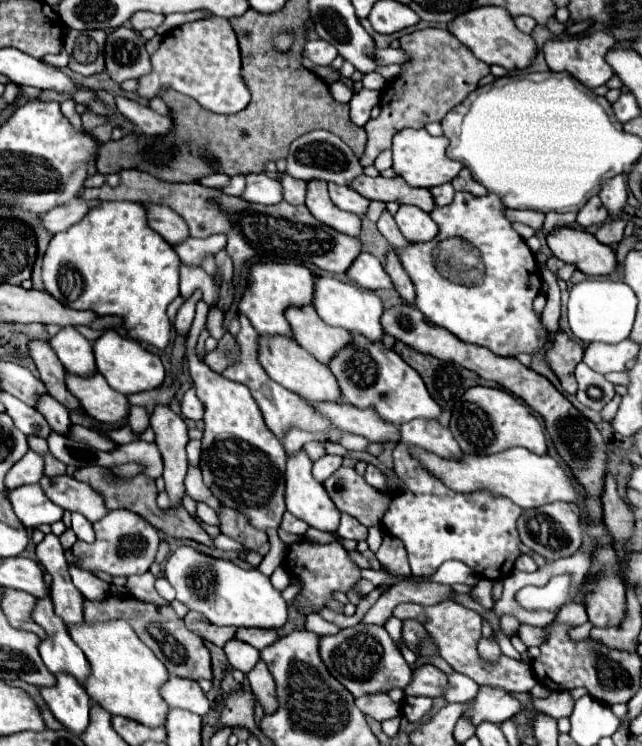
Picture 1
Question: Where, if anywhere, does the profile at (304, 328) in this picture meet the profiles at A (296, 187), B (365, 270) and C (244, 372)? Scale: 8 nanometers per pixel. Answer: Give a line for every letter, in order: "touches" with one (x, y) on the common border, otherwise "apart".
A: apart
B: apart
C: apart

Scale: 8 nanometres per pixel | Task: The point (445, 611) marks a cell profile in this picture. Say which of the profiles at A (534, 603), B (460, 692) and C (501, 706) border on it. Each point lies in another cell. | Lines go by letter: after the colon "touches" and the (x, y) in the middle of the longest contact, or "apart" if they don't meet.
A: apart
B: touches (467, 676)
C: touches (497, 686)

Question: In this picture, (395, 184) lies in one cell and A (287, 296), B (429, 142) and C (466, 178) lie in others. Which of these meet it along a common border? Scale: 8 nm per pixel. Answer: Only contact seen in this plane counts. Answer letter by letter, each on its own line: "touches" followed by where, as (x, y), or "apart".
A: apart
B: touches (409, 183)
C: apart

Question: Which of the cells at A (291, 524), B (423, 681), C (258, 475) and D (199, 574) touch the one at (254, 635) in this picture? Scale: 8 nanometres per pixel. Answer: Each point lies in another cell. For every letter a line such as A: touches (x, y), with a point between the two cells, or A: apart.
A: apart
B: apart
C: apart
D: touches (257, 627)

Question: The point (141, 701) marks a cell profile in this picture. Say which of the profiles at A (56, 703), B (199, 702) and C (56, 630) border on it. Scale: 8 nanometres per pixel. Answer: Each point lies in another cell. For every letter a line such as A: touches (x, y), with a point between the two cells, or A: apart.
A: touches (87, 693)
B: touches (161, 695)
C: touches (82, 650)

